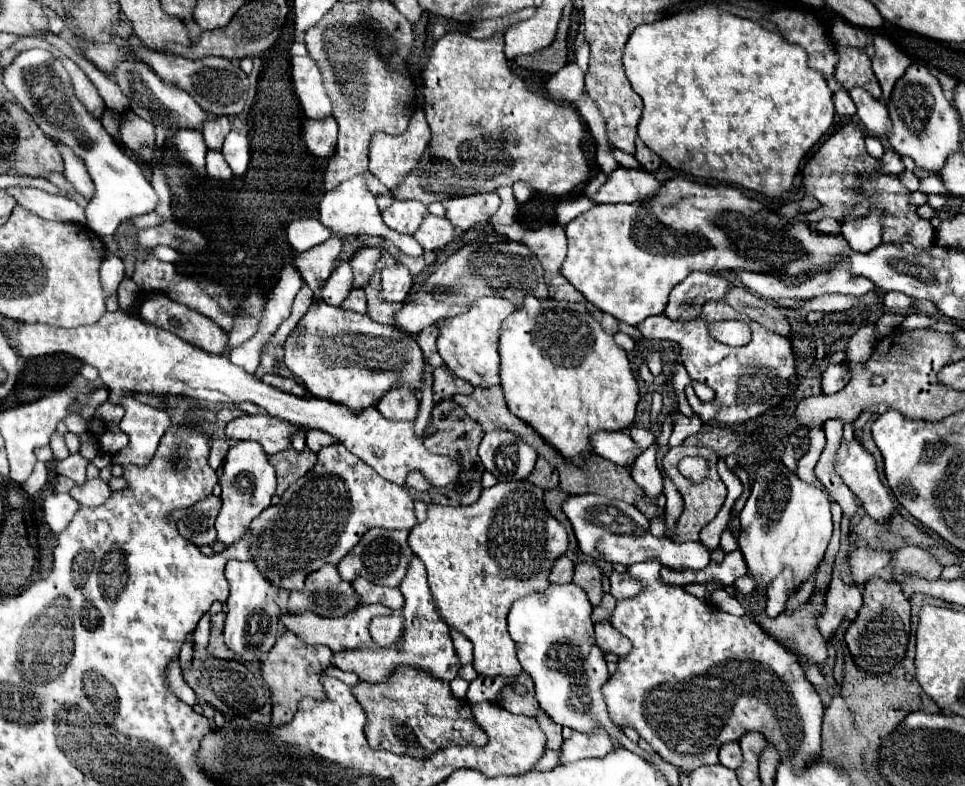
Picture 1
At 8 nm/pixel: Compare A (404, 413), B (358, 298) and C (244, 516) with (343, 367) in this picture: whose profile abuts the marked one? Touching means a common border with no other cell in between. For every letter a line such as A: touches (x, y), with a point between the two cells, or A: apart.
A: touches (393, 386)
B: touches (352, 310)
C: apart

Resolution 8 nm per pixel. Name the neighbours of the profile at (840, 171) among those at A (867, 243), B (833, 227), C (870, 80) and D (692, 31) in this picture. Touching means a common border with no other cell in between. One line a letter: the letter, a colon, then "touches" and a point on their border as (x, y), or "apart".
A: touches (865, 216)
B: touches (830, 217)
C: apart
D: touches (802, 163)

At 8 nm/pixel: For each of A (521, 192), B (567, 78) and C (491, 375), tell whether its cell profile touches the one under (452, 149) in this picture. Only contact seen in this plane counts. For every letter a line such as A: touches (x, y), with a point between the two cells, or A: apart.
A: touches (525, 185)
B: touches (557, 101)
C: apart

